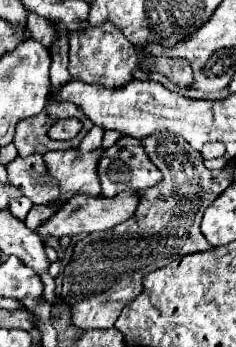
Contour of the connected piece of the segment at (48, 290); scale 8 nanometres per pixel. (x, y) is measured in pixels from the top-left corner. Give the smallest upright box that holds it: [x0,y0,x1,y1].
[42,269,58,305]

